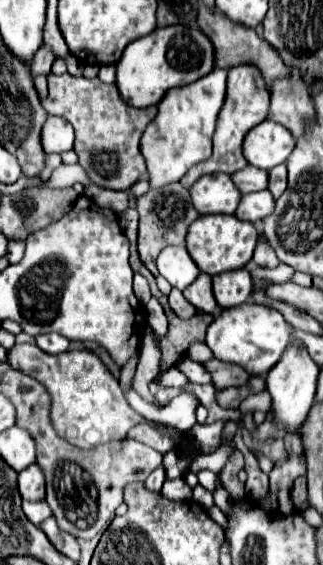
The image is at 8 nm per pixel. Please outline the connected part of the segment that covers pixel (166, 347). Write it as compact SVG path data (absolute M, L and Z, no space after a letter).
M147 272L145 274L147 276L147 280L151 280L149 284L151 284L151 294L161 302L161 306L163 306L163 310L165 310L165 314L167 314L167 318L169 318L169 330L167 330L167 334L163 336L163 338L157 338L159 340L159 350L161 350L161 364L159 364L159 374L161 372L165 372L165 370L169 370L171 366L177 366L177 362L183 358L183 356L187 356L187 352L189 352L189 346L193 344L193 342L203 342L205 340L205 330L207 330L207 326L213 322L211 320L211 316L209 314L201 314L201 312L197 312L193 318L189 318L189 320L181 320L181 318L177 318L175 316L175 312L169 308L169 304L167 304L167 296L163 296L157 288L155 288L155 278Z

